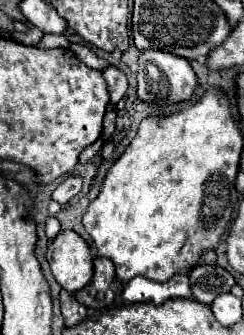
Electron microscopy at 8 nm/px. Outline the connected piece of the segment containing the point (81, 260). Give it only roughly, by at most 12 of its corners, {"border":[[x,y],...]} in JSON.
{"border":[[73,230],[53,240],[51,272],[69,292],[93,278],[87,242]]}

